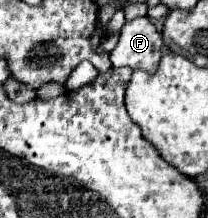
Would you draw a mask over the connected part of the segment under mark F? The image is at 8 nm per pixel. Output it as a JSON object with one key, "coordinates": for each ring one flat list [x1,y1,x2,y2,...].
{"coordinates":[[139,17,127,21,119,31,119,41,115,49,109,53,113,67,131,67,145,69,147,73,155,73,161,59,163,39,149,17]]}

